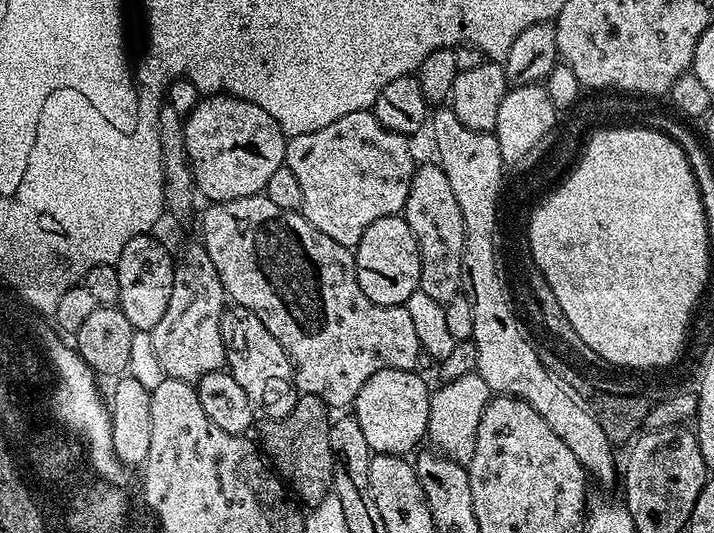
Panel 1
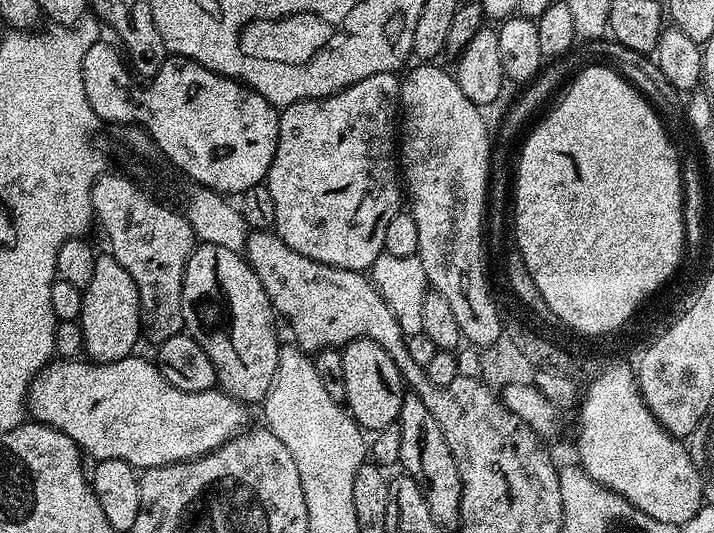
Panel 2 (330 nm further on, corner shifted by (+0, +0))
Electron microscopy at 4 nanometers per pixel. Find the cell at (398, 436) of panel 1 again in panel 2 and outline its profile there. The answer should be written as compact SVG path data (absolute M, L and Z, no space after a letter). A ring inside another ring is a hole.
M355 340L342 349L342 367L346 369L346 408L361 429L375 434L400 419L406 385L398 366L373 340Z

